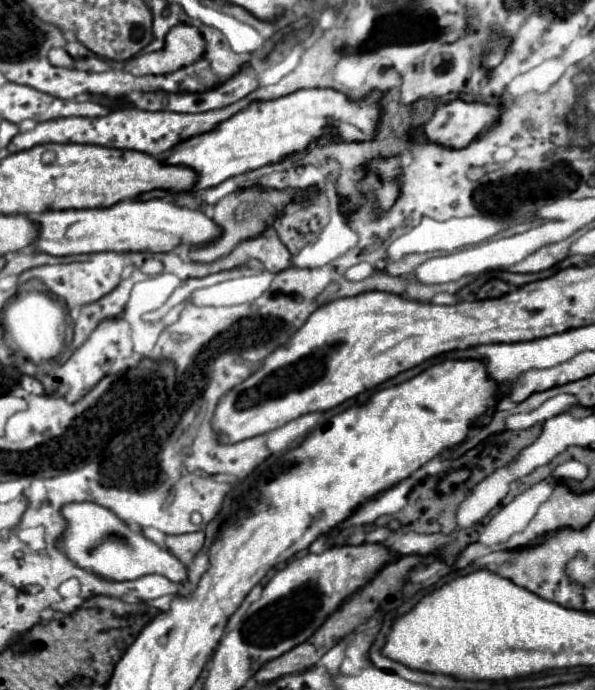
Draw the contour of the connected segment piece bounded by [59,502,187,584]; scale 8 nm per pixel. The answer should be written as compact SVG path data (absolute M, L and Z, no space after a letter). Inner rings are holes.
M81 502L81 504L67 504L63 508L63 516L67 520L67 530L59 546L77 566L85 570L93 568L99 576L119 582L135 580L147 574L161 574L175 584L187 582L187 568L183 562L179 562L171 552L157 548L143 534L131 530L111 510L93 502Z

